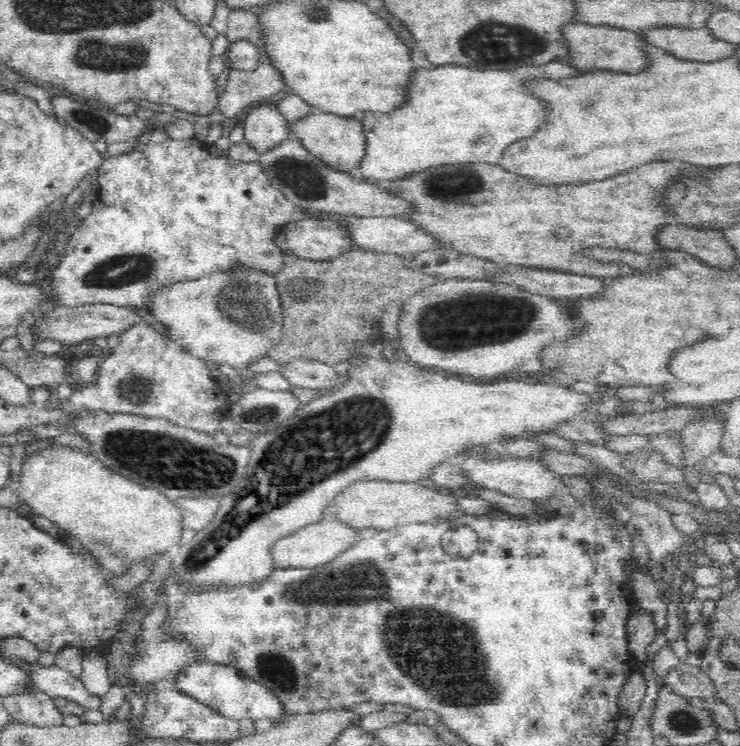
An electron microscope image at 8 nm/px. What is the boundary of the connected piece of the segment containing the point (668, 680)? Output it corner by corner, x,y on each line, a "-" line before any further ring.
684,662
672,667
668,674
660,680
662,687
668,687
674,693
688,700
695,696
702,698
717,696
713,680
704,671
698,671
694,666

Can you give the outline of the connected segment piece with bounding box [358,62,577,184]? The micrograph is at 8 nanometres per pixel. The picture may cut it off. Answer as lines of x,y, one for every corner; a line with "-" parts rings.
546,64
546,66
522,66
516,70
478,70
464,66
438,66
434,70
414,70
409,90
409,98
404,106
390,114
365,114
363,134
365,134
365,155
358,166
365,178
371,182
382,184
401,181
404,176
427,171
434,166
442,166
442,162
494,162
502,158
502,148
510,146
514,138
522,138
522,134
530,134
534,126
538,126
538,118
542,118
542,102
538,98
530,98
530,94
522,94
522,86
518,86
518,78
526,78
526,74
570,74
576,70
574,66
564,64

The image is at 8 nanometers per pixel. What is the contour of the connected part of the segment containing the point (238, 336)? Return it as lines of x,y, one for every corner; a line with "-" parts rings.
237,268
227,273
214,273
208,275
207,277
199,278
198,280
179,282
164,287
159,293
156,293
153,296
153,299
148,306
148,310
151,312
151,314
154,314
156,320
160,320
164,326
169,328
168,337
182,345
184,350
187,350
190,354
193,354
204,361
210,360
210,362
215,362
218,365
228,364
228,366
233,368
239,368
239,372
241,372
242,369
248,368
252,363
267,357
267,354
272,349
275,349
283,339
285,312
283,311
283,306
281,305
281,296
279,296
276,279
274,276
260,272
258,270

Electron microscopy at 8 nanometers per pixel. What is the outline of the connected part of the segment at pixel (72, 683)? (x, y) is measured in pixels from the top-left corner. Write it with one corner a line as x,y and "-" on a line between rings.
36,661
25,672
39,691
52,698
62,697
84,707
84,710
98,710
100,706
100,697
88,693
79,677
55,664
46,667

